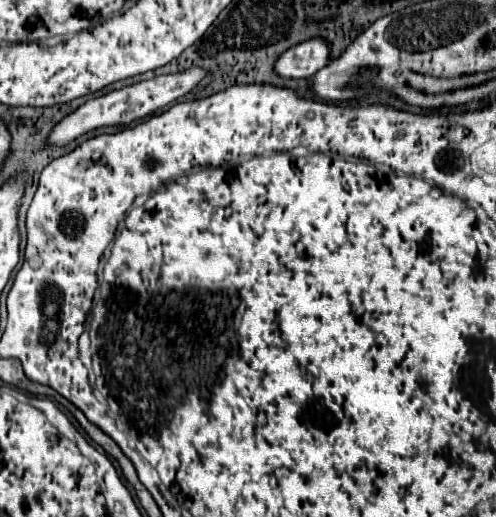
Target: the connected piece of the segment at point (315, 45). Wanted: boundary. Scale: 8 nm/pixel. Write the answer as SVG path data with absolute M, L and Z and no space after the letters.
M307 40L305 44L297 44L283 52L275 62L275 74L281 78L311 78L319 68L323 68L329 60L329 46L319 40Z

